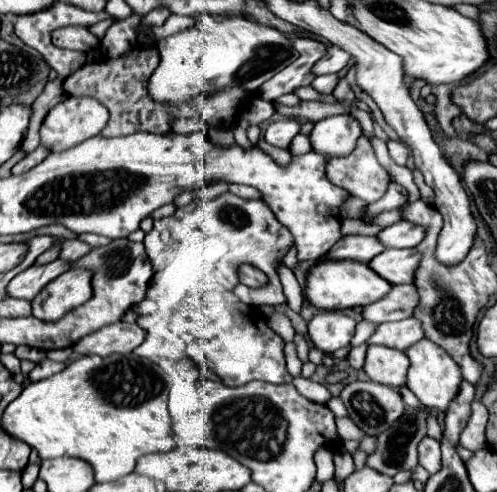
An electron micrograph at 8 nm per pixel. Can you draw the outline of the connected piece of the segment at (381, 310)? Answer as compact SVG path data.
M414 284L392 286L392 290L382 300L362 308L362 318L372 324L404 320L412 316L416 304L418 304L418 292Z

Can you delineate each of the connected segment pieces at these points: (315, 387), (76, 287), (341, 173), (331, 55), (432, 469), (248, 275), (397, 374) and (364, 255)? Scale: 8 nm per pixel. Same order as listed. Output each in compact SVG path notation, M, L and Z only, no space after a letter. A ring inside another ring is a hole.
M296 376L296 378L292 380L292 384L296 386L296 390L298 390L302 396L306 396L306 398L308 398L308 400L312 400L312 402L326 404L326 402L328 402L328 398L332 398L332 396L330 396L330 392L328 392L322 384L312 382L312 380L308 380L308 378Z
M70 270L48 282L32 300L32 314L38 320L60 320L72 308L90 298L90 272Z
M366 136L358 138L354 152L342 158L340 164L326 164L326 176L334 186L366 204L380 200L390 184L388 172L378 164Z
M332 44L332 46L328 48L328 56L322 58L322 60L318 60L318 62L314 64L312 72L314 72L316 76L320 76L320 74L334 74L334 72L340 72L340 70L348 64L348 60L350 60L350 54L348 54L346 50L342 50L340 46Z
M426 436L418 444L418 456L420 456L420 466L424 466L428 474L436 474L440 468L440 442L432 436Z
M242 264L240 266L240 282L246 284L246 286L256 288L256 286L266 284L268 276L262 270L258 270L256 266L252 266L252 264Z
M368 346L364 372L372 382L402 388L410 362L404 352L386 346Z
M342 236L326 254L328 260L358 260L370 262L384 246L374 236Z

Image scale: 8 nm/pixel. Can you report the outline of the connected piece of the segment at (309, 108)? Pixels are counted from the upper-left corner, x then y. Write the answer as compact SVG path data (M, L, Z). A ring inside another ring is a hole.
M274 102L274 108L280 116L284 118L294 118L300 122L318 122L322 118L334 116L334 114L342 114L346 112L348 102L338 102L338 104L322 104L322 102L300 102L300 106L288 108L282 104Z

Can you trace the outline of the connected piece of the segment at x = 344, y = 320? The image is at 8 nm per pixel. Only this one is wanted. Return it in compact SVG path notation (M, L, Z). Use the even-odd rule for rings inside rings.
M318 312L308 324L308 338L316 348L320 348L326 354L332 354L338 348L344 348L350 344L350 336L354 336L354 326L356 326L354 318L344 316L342 312Z

